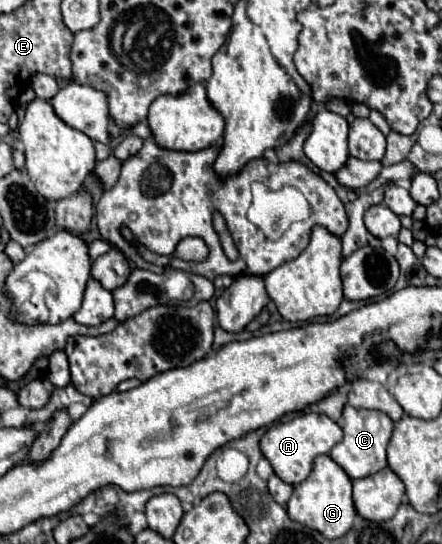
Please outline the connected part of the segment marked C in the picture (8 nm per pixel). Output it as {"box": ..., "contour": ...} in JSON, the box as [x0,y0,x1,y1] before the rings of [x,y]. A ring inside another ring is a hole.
{"box":[330,404,394,480],"contour":[[[350,404],[344,406],[342,416],[344,416],[344,426],[342,426],[344,440],[332,448],[332,452],[330,452],[332,460],[336,464],[340,464],[352,480],[372,476],[372,474],[380,472],[382,468],[386,468],[388,466],[386,446],[390,442],[392,428],[394,428],[394,422],[390,420],[390,416],[380,410],[360,410]]]}

